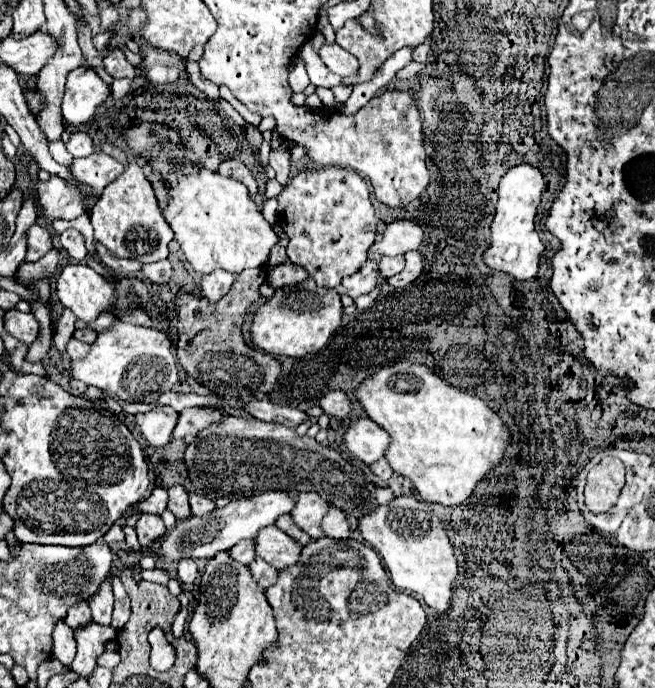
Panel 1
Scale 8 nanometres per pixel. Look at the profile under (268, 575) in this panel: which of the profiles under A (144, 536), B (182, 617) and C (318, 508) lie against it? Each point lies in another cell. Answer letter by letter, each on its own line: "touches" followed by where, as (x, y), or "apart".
A: apart
B: apart
C: apart

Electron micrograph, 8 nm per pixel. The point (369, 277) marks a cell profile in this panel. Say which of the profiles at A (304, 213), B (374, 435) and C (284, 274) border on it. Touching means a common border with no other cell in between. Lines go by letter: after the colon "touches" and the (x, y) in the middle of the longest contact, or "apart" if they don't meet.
A: touches (352, 273)
B: apart
C: apart

